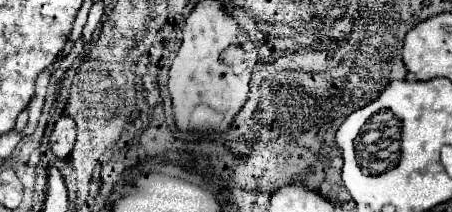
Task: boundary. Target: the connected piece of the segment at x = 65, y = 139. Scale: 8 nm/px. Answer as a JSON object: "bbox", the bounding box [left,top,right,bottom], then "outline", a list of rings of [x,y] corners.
{"bbox":[49,115,75,159],"outline":[[[67,115],[59,117],[59,121],[55,123],[55,129],[49,137],[49,145],[51,151],[57,159],[69,159],[73,147],[75,147],[75,121]]]}

